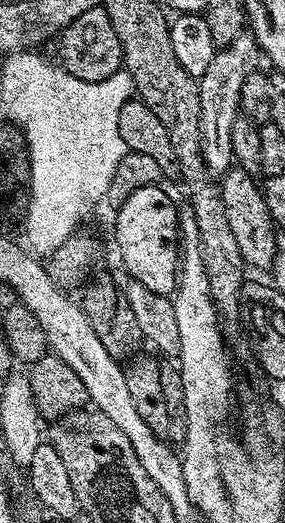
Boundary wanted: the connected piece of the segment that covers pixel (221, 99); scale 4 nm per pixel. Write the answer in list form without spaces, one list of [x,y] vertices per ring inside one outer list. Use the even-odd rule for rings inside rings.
[[[249,31],[237,35],[237,39],[220,48],[209,62],[205,75],[197,79],[199,98],[201,99],[201,143],[199,150],[203,156],[203,165],[212,178],[222,179],[232,168],[233,123],[241,115],[239,100],[243,97],[243,88],[247,80],[255,73],[261,62],[261,50],[255,36]]]

